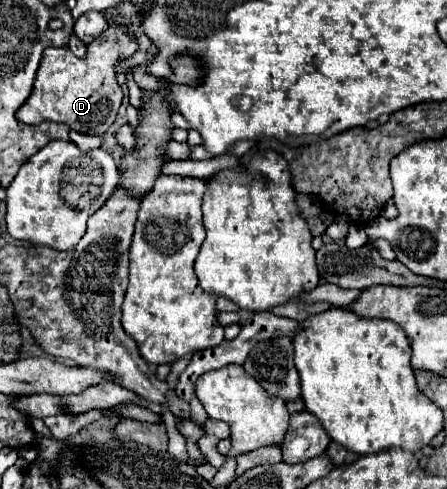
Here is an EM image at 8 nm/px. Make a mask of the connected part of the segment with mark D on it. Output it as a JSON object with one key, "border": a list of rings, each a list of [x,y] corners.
{"border":[[[118,25],[104,29],[104,33],[88,45],[84,59],[76,59],[68,47],[44,49],[32,95],[16,113],[18,121],[26,125],[56,121],[68,127],[110,127],[124,97],[120,83],[116,81],[114,67],[136,51],[138,41],[128,33],[126,27]]]}

